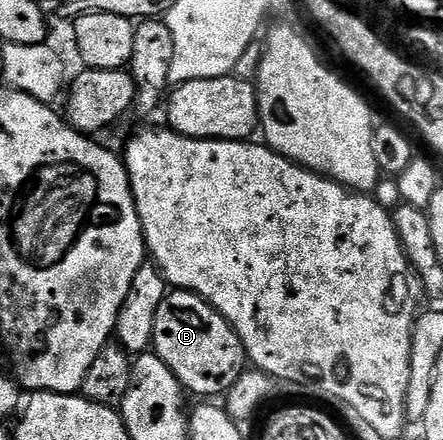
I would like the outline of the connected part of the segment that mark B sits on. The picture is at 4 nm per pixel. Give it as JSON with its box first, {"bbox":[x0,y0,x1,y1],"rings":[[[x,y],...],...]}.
{"bbox":[152,291,247,398],"rings":[[[170,291],[159,302],[159,311],[155,313],[155,330],[153,331],[152,351],[163,361],[167,368],[175,374],[186,393],[193,392],[197,398],[217,398],[228,393],[231,386],[247,368],[247,353],[241,345],[241,340],[235,334],[235,330],[225,321],[220,314],[211,307],[206,300],[201,299],[194,292]]]}

